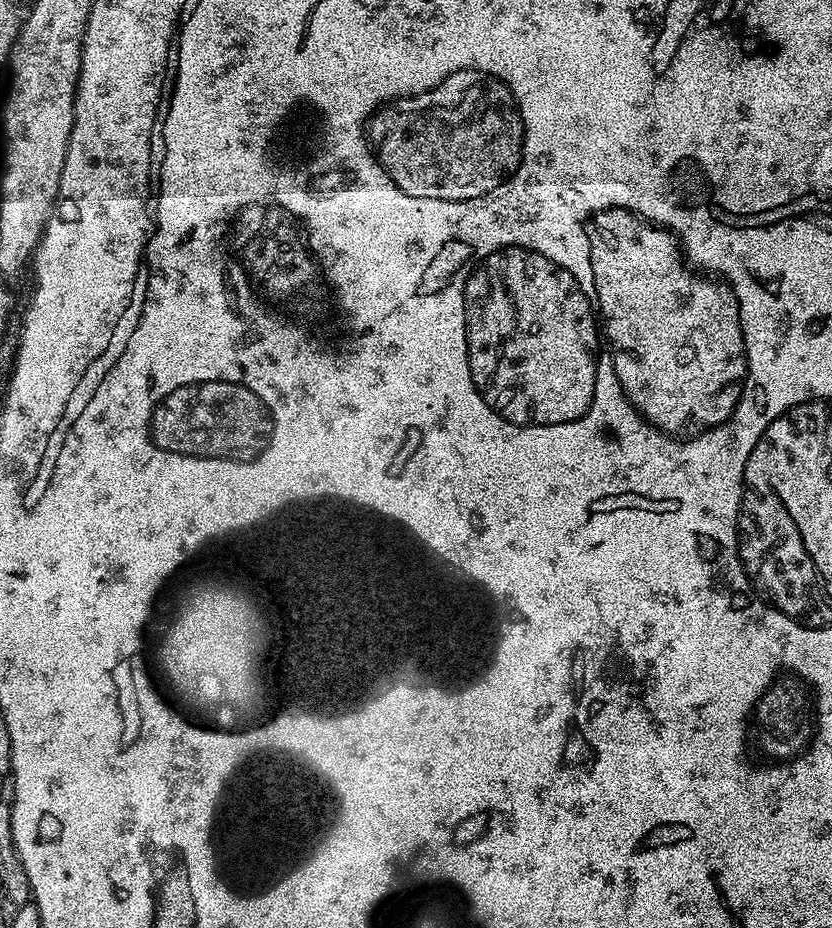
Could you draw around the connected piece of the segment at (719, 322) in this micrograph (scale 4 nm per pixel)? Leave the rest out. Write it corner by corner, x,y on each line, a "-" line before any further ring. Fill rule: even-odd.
640,208
598,218
592,234
592,268
596,268
596,292
600,292
600,304
604,304
608,336
612,336
612,344
620,348
620,352
616,352
616,364
620,364
620,380
624,380
628,396
632,396
660,428
672,428
672,432
696,432
696,428
704,428
727,416
736,396
734,381
744,372
740,359
740,332
736,332
736,314
740,307
732,304
728,288
692,280
692,276
680,268
676,244
668,240
664,226
644,215
-
684,348
698,348
698,352
702,352
698,354
700,360
696,360
698,366
692,366
692,360
690,366
678,366
678,362
672,360
672,352
684,352

